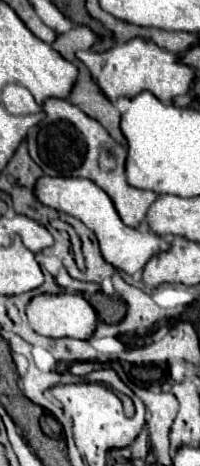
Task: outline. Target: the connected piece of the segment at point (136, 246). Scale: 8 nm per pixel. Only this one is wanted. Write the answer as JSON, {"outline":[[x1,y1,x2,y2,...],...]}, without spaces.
{"outline":[[42,176,36,182,34,194,44,206,50,206,50,208,54,208,58,212,66,212,66,214,82,220,96,234,104,260,108,264,112,264,116,270,122,270,126,274,138,274,146,266,146,262,154,254,160,252,160,240,162,238,158,234,154,234,152,230,146,230,146,228,138,230,138,228,126,226,120,220,110,196,102,188,98,188,92,180,64,178,64,176,58,176,58,178]]}

